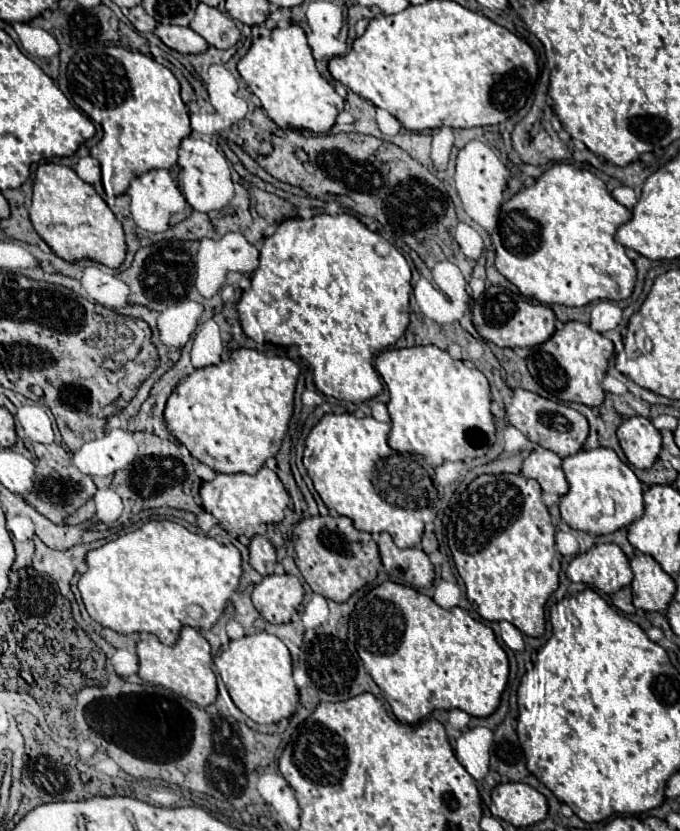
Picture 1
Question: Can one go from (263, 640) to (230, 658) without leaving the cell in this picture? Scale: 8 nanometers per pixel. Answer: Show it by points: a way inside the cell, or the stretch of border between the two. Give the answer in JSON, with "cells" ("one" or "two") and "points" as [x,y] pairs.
{"cells":"one","points":[[249,656],[239,653]]}

